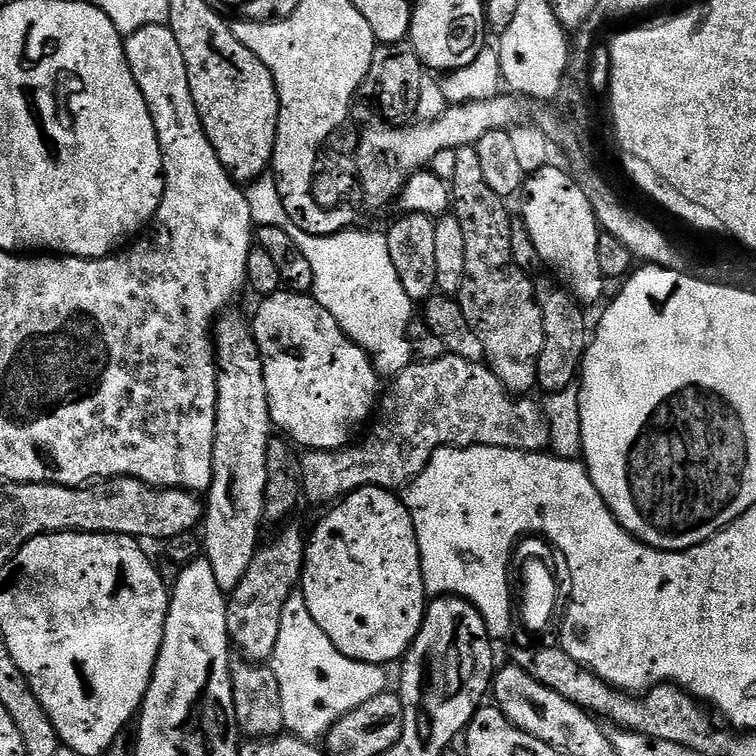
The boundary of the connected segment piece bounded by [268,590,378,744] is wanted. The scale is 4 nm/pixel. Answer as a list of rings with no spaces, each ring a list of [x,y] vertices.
[[[294,590],[287,595],[282,610],[281,629],[278,632],[278,643],[274,654],[268,661],[268,666],[274,670],[275,678],[282,695],[282,714],[285,731],[308,743],[319,743],[327,737],[329,730],[346,714],[357,709],[363,702],[376,696],[377,665],[358,662],[346,658],[331,642],[322,628],[318,626],[306,607],[304,593]]]

